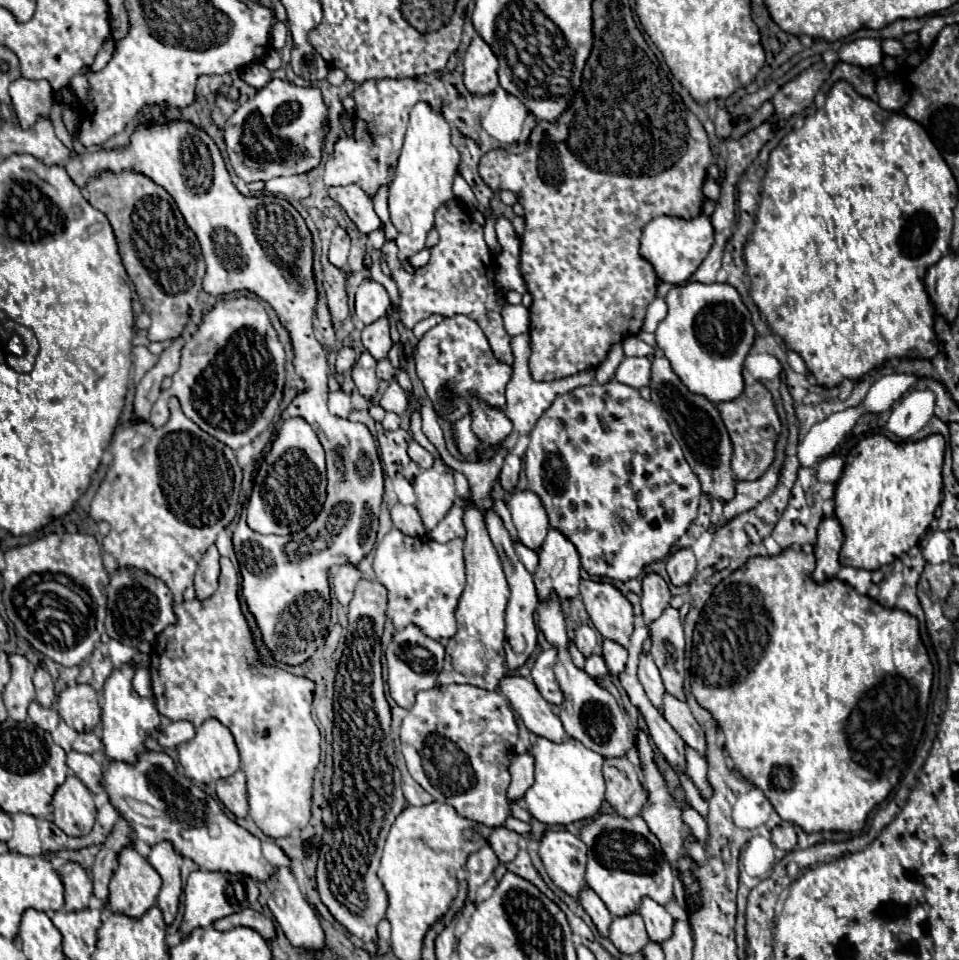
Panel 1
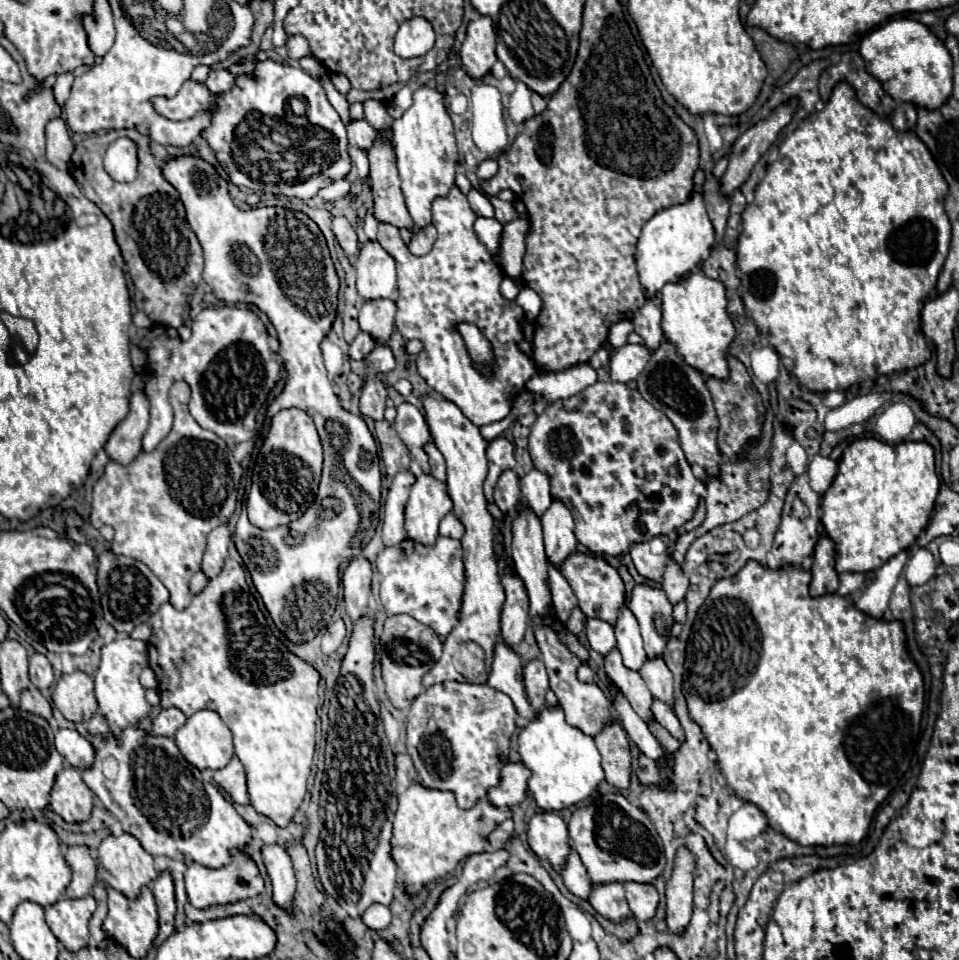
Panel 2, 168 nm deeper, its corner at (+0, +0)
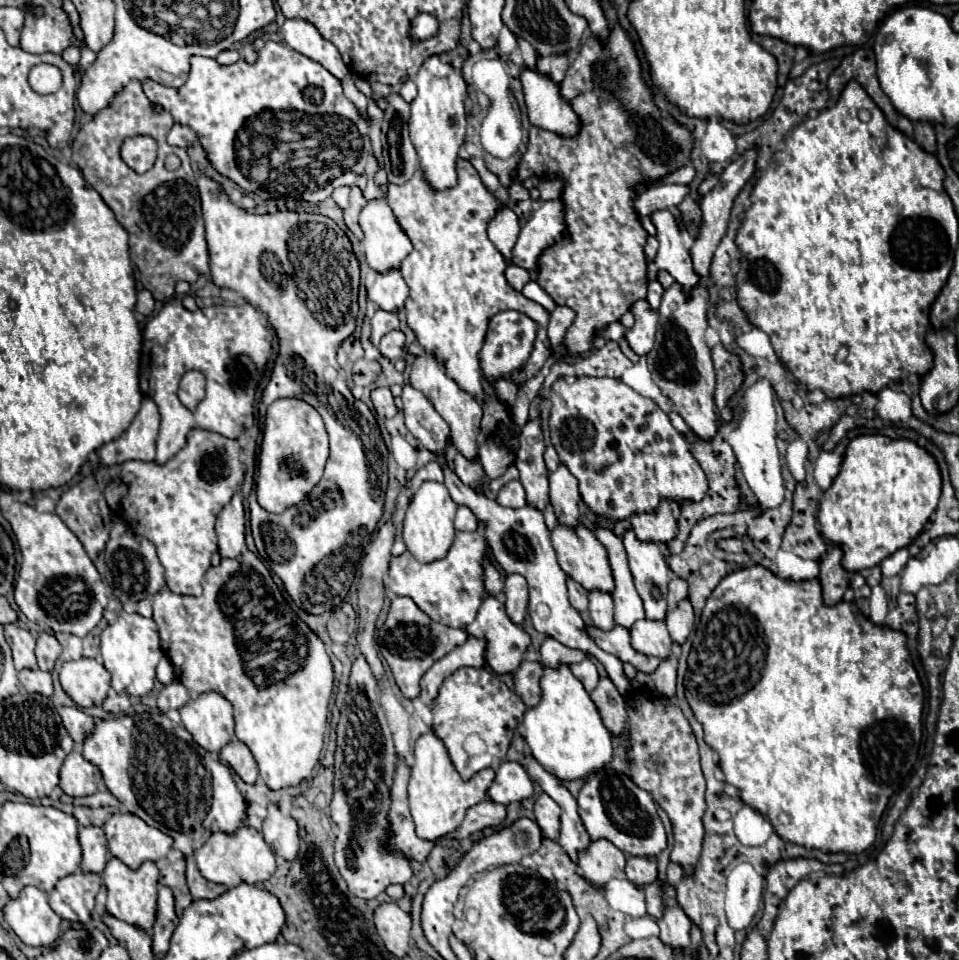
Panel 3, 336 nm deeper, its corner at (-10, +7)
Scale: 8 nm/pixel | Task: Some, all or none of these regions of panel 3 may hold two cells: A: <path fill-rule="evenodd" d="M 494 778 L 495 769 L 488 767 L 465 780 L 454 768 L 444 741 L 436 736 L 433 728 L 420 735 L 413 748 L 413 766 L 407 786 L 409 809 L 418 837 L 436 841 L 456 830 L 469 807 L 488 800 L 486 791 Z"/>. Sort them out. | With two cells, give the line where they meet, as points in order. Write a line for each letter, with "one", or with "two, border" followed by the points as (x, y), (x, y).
A: one

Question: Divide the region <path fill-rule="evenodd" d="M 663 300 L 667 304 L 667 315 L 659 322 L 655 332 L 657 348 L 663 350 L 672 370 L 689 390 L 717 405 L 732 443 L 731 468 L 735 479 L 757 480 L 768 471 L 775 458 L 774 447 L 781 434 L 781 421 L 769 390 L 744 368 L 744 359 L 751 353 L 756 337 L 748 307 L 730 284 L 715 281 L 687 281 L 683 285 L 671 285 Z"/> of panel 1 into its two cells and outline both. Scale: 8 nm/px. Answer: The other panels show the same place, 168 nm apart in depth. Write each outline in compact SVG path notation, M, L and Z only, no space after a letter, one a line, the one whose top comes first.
M687 281L683 285L671 285L663 300L667 304L667 315L657 326L656 345L663 350L672 370L678 374L683 384L695 394L705 396L714 405L740 396L744 389L744 359L755 344L756 329L738 291L728 283Z
M746 368L742 370L744 389L734 400L717 404L732 443L731 468L736 480L757 480L772 465L775 444L781 434L781 421L772 395Z

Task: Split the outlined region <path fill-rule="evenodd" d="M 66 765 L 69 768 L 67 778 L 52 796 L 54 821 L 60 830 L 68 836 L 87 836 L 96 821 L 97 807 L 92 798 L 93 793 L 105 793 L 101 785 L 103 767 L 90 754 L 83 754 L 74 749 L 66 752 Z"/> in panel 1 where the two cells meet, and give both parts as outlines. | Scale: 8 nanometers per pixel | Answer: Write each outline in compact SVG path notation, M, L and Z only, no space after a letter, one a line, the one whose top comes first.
M74 749L66 752L66 765L73 775L82 780L92 793L105 793L101 785L103 767L90 754L83 754Z
M67 773L63 784L52 796L54 821L68 836L87 836L96 821L97 807L93 793L73 773Z

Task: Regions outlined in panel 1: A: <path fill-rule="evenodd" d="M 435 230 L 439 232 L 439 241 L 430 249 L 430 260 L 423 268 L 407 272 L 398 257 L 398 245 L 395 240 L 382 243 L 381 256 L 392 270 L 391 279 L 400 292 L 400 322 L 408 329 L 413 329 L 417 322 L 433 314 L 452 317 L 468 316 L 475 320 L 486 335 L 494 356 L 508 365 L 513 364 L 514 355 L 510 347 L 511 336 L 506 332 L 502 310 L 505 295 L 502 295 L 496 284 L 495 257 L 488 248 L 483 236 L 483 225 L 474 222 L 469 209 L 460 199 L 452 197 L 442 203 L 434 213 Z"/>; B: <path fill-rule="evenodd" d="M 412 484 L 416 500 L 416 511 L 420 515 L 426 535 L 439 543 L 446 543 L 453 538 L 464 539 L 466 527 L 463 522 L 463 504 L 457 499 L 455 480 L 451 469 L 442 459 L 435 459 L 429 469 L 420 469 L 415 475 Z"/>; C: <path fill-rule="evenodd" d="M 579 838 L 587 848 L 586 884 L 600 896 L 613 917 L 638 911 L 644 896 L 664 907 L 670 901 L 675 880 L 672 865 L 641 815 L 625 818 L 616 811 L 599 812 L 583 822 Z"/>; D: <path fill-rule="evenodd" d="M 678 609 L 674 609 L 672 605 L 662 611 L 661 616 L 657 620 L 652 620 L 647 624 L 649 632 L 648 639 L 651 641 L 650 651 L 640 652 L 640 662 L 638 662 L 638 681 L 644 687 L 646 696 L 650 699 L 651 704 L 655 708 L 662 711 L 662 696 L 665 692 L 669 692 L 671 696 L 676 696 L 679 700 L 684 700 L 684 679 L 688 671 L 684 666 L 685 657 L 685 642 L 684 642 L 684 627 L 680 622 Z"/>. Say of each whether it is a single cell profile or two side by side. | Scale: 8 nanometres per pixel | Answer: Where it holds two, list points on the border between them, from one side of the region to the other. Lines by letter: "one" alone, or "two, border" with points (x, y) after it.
A: one
B: two, border (457, 499), (429, 532), (429, 535)
C: one
D: two, border (649, 651), (658, 671), (665, 690)

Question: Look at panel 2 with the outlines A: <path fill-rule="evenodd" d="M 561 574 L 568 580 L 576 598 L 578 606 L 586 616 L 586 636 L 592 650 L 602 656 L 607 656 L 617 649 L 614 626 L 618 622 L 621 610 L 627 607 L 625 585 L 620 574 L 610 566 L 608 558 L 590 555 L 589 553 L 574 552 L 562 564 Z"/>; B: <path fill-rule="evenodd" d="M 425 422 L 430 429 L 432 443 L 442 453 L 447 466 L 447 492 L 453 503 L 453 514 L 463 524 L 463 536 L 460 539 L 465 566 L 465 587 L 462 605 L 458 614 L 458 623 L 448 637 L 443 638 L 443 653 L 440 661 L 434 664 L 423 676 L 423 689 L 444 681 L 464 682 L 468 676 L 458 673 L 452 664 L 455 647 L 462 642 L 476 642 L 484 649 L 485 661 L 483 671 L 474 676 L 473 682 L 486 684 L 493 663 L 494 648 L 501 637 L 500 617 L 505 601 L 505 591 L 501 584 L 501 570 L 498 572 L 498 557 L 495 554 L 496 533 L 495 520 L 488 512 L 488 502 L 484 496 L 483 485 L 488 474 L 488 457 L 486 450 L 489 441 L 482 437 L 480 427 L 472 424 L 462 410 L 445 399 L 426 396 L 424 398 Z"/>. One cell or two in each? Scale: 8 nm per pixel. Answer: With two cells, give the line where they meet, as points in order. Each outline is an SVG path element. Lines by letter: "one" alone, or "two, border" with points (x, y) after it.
A: two, border (587, 619), (603, 619), (612, 627)
B: one

